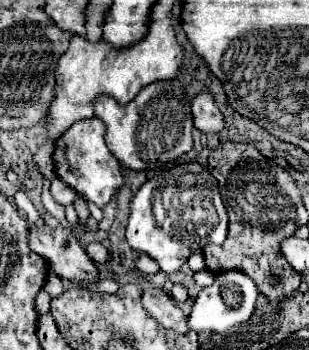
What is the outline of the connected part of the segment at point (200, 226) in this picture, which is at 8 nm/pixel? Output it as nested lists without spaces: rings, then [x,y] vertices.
[[[198,162],[176,164],[164,174],[146,180],[130,198],[126,240],[132,250],[146,252],[158,260],[160,268],[168,274],[186,264],[194,250],[200,250],[208,242],[224,242],[226,230],[228,216],[220,198],[218,182],[208,168]]]

